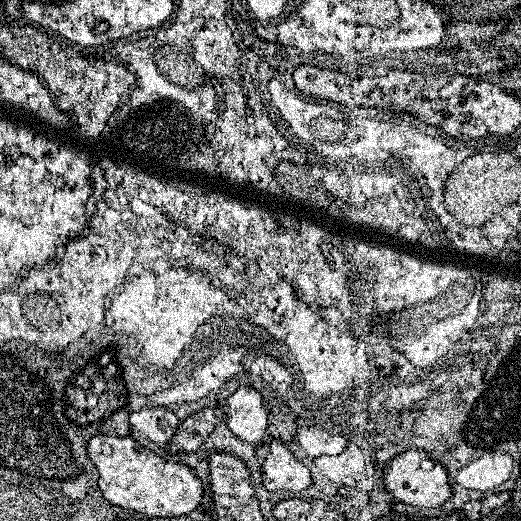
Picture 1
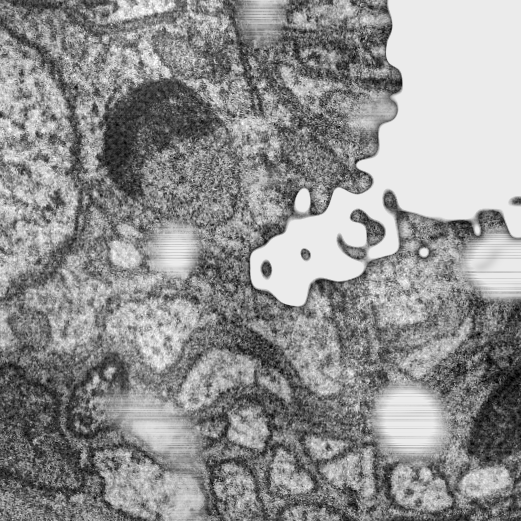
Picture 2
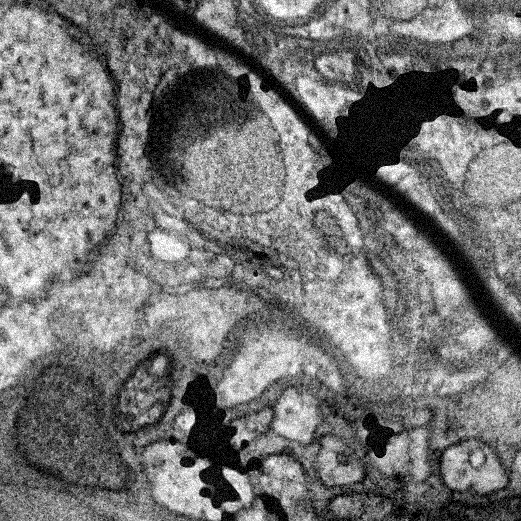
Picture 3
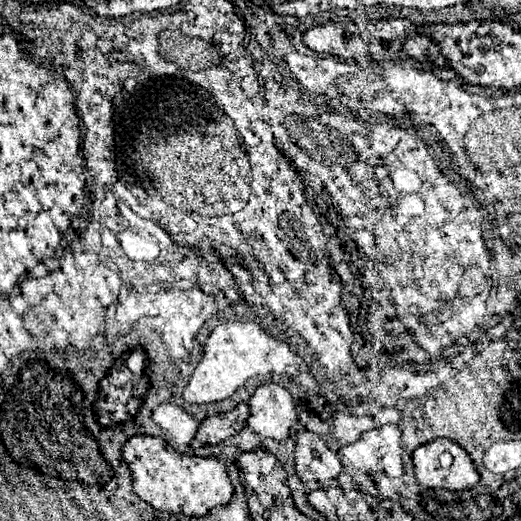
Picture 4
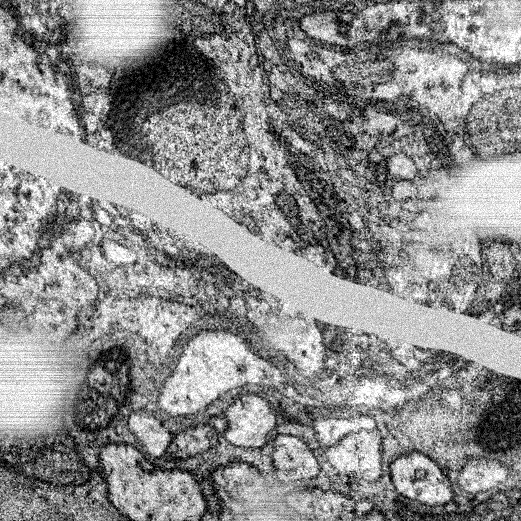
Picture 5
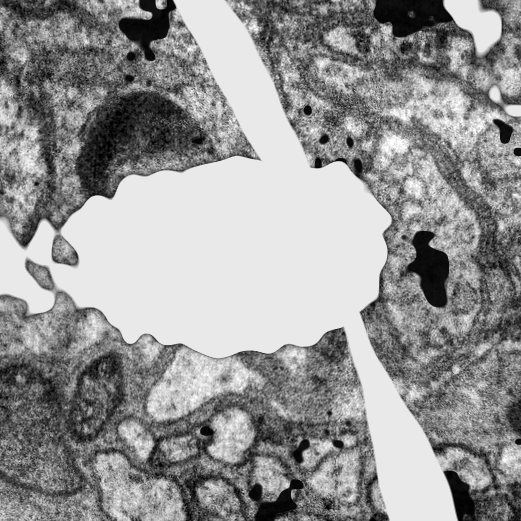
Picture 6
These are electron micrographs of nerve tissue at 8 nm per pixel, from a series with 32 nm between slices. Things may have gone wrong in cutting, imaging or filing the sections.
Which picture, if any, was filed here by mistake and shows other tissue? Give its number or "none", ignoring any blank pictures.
none

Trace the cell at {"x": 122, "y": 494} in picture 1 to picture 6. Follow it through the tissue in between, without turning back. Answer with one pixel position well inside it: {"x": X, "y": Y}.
{"x": 132, "y": 498}

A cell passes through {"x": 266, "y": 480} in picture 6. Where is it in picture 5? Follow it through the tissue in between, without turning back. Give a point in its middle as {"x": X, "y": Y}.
{"x": 294, "y": 463}

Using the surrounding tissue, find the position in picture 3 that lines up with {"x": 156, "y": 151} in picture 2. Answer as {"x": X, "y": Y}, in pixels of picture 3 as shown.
{"x": 200, "y": 140}

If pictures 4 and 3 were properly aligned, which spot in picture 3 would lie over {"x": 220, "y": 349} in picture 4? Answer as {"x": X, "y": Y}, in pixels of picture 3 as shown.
{"x": 250, "y": 349}

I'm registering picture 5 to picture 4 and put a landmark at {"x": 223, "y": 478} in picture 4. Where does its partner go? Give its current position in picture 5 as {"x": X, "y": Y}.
{"x": 193, "y": 493}

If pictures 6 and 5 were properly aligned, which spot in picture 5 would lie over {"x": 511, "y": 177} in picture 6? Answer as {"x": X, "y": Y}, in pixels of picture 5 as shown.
{"x": 500, "y": 152}

